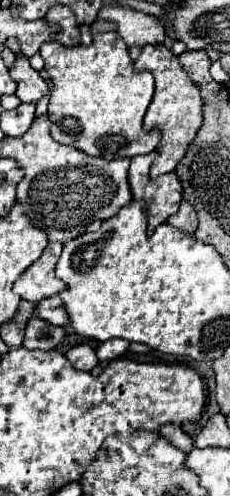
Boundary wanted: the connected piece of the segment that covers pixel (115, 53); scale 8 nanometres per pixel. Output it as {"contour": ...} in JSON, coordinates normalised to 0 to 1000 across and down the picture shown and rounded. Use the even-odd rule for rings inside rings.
{"contour":[[[448,65],[404,73],[396,93],[326,93],[291,97],[265,85],[230,81],[178,93],[170,109],[196,121],[196,141],[230,161],[222,202],[213,202],[213,238],[222,238],[222,274],[265,290],[309,290],[335,302],[439,315],[457,323],[500,319],[578,319],[604,310],[648,310],[683,298],[700,278],[691,262],[630,262],[622,234],[665,198],[665,153],[648,141],[587,141],[578,121],[561,117],[561,97],[526,85],[509,65]]]}

